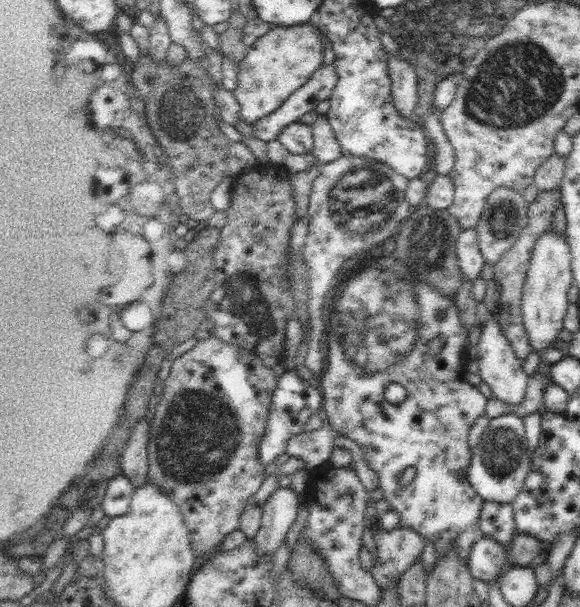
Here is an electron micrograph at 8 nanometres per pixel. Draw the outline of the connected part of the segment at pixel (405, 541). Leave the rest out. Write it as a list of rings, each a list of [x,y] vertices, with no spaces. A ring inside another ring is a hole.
[[[377,526],[373,538],[376,541],[377,556],[370,572],[374,580],[381,590],[397,580],[399,584],[401,574],[420,559],[425,540],[408,526],[392,530]]]

